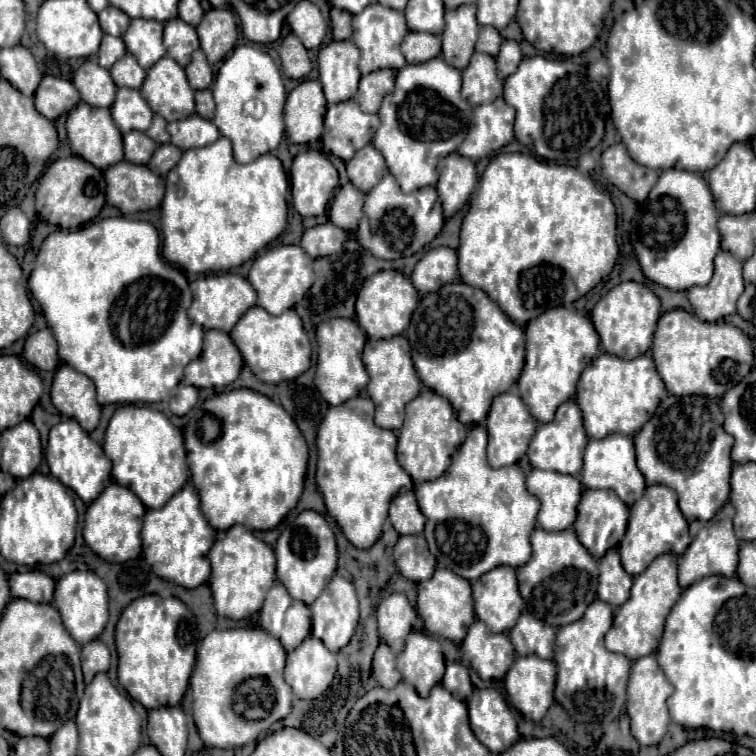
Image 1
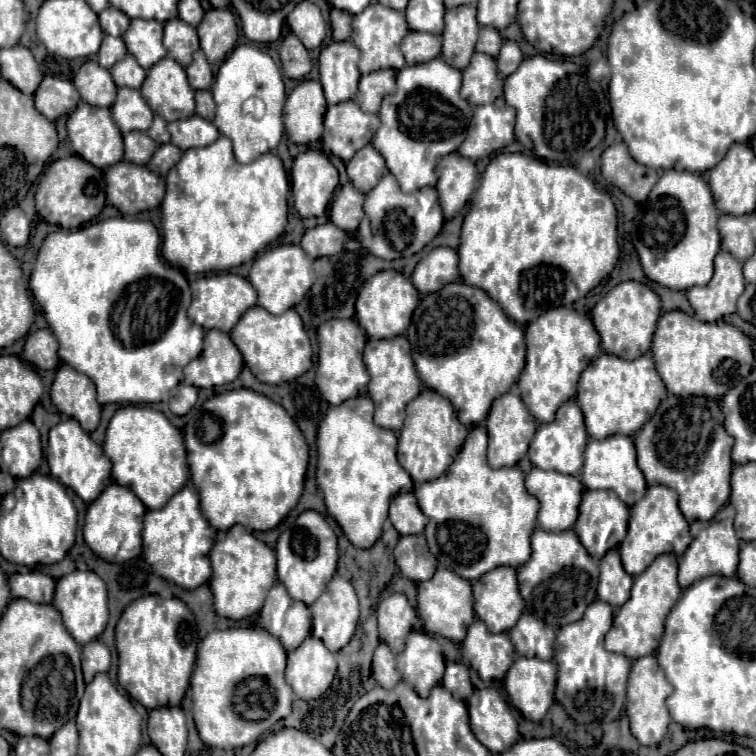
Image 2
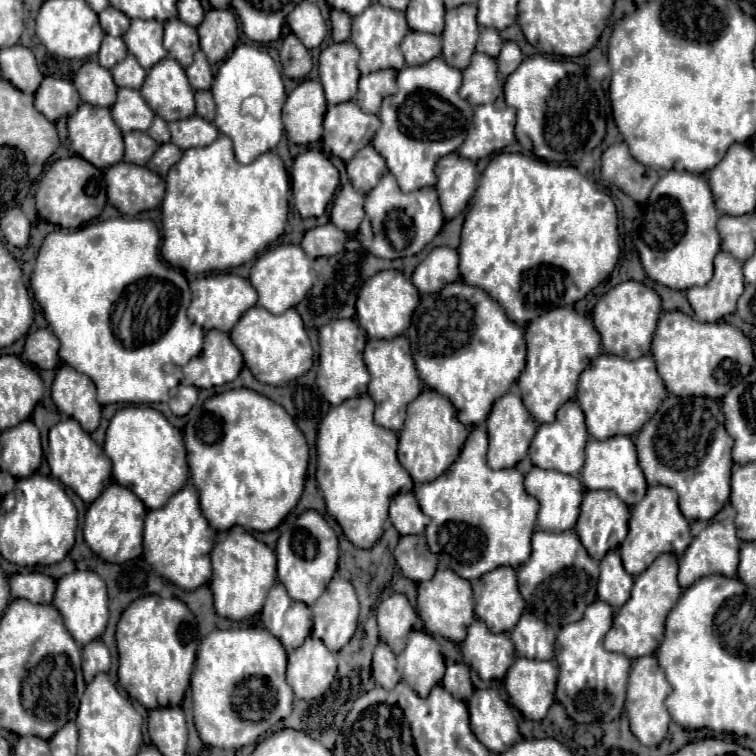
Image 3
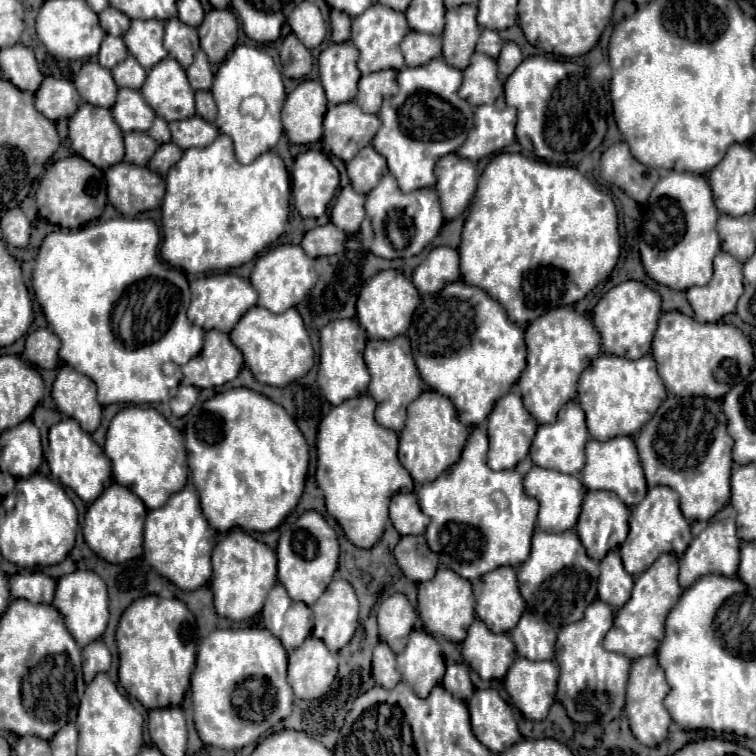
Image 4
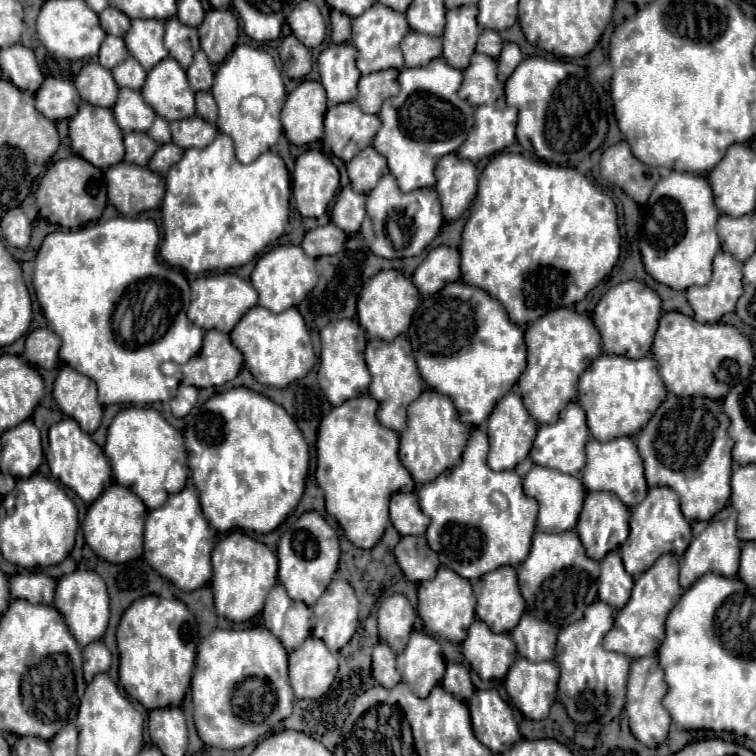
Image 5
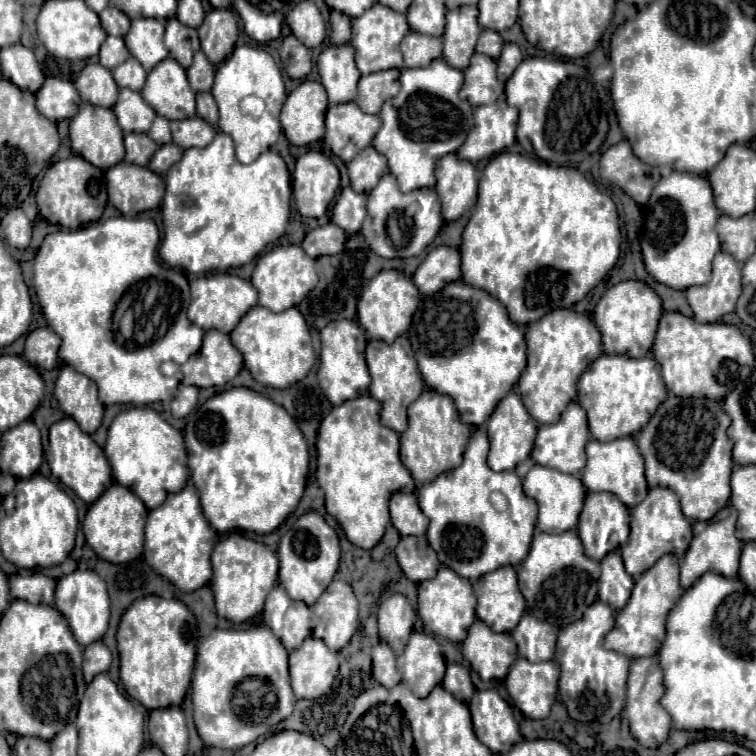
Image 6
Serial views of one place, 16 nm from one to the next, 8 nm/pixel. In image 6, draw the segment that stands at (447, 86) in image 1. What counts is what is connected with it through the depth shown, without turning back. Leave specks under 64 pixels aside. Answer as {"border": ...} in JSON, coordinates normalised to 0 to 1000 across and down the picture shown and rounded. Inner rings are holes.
{"border":[[[577,77],[561,90],[532,90],[529,124],[508,135],[500,151],[505,169],[492,185],[492,193],[513,209],[513,222],[524,233],[532,254],[574,246],[574,220],[582,206],[603,201],[616,185],[616,177],[627,164],[627,143],[606,127],[611,108],[611,95],[593,90],[587,77]]]}

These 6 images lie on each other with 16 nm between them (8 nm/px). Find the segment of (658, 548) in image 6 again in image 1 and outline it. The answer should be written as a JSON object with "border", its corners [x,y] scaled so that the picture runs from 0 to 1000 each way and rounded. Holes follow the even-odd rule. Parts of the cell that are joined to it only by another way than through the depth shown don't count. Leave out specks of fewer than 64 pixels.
{"border":[[[857,643],[849,653],[849,659],[833,672],[833,690],[825,714],[817,720],[820,741],[825,754],[833,762],[841,762],[857,751],[857,746],[873,735],[873,733],[902,733],[910,720],[915,717],[910,706],[910,690],[905,688],[897,664],[894,651],[884,643]]]}

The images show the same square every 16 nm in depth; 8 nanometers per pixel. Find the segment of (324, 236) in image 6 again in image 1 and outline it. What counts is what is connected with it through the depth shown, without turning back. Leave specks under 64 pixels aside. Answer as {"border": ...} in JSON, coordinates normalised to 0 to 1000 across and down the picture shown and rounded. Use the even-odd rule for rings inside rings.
{"border":[[[439,294],[407,302],[399,312],[397,325],[410,341],[423,341],[423,339],[437,339],[452,331],[452,323],[458,320],[460,310],[452,302],[444,302]]]}

